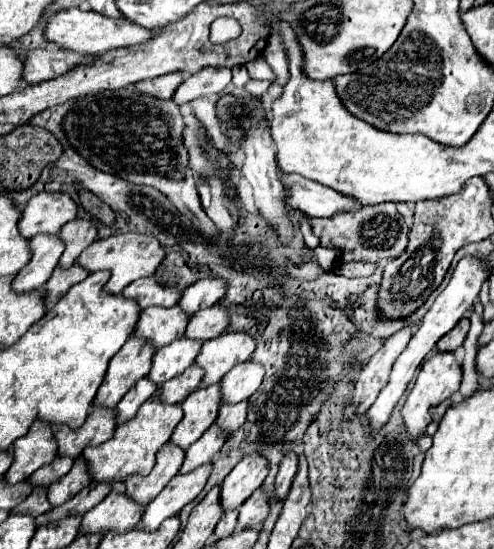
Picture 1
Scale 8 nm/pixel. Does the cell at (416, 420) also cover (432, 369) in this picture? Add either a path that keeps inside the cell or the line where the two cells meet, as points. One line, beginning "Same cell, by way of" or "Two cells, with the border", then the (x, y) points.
Same cell, by way of (427, 394)

